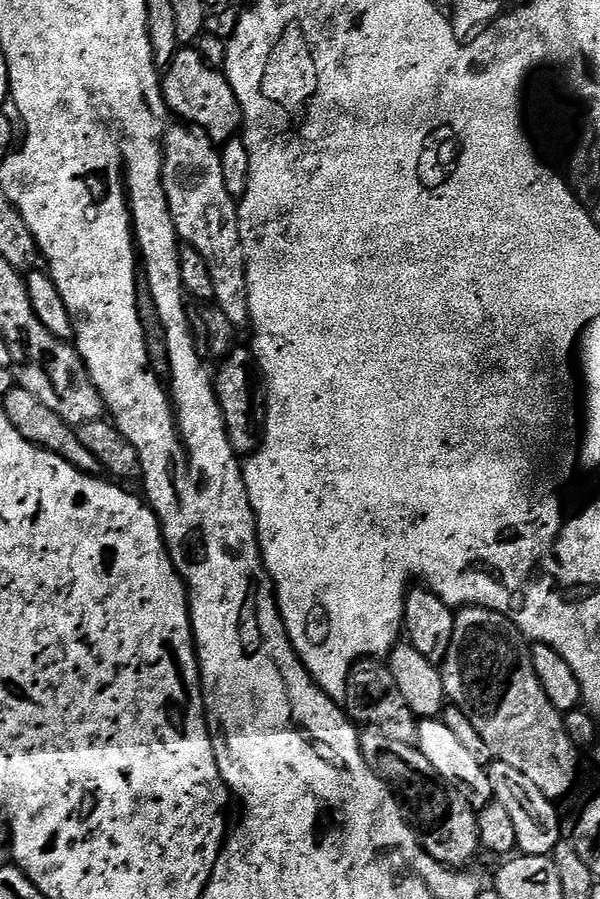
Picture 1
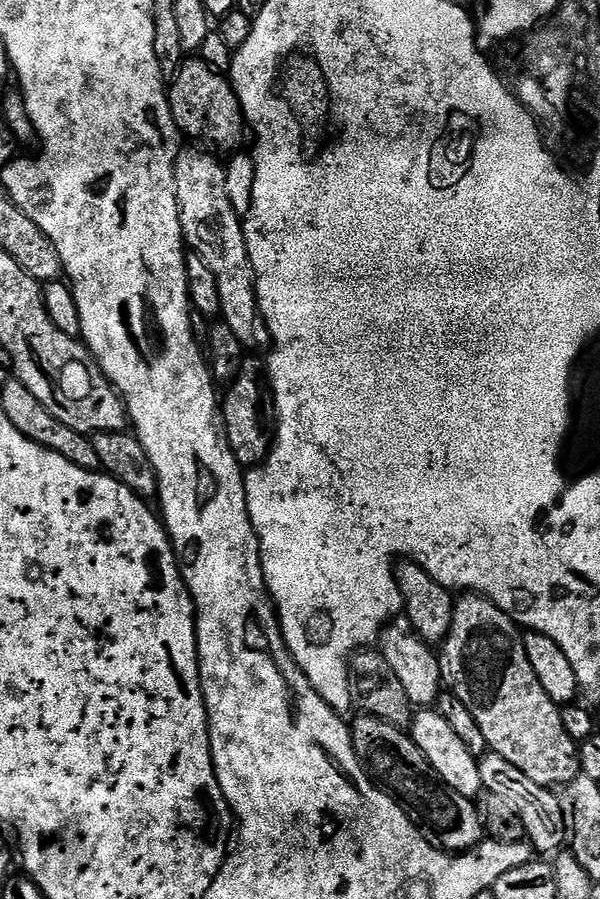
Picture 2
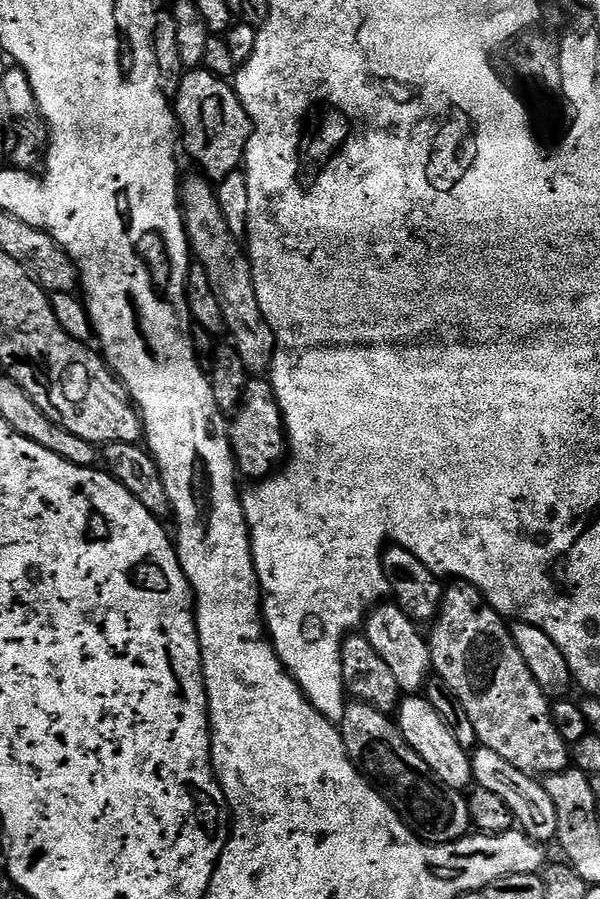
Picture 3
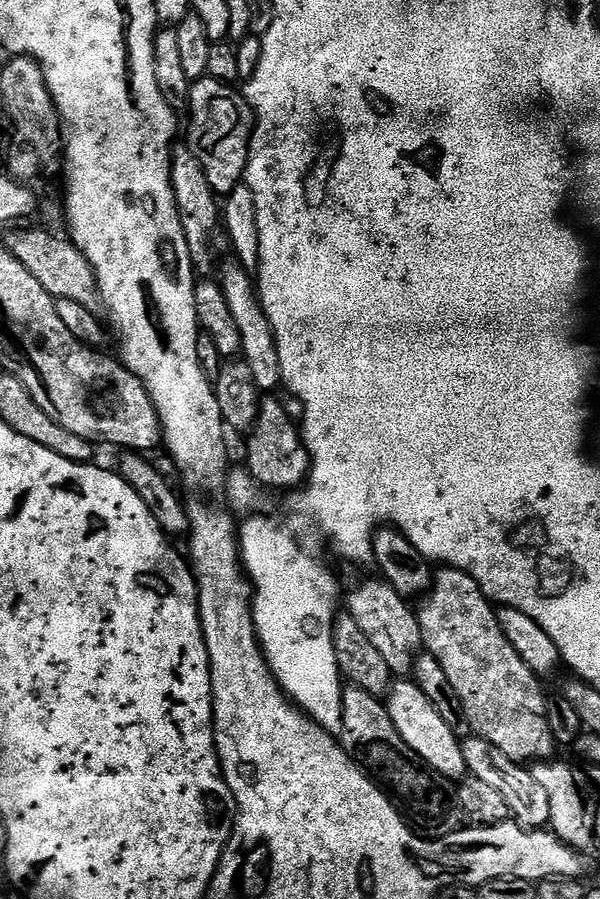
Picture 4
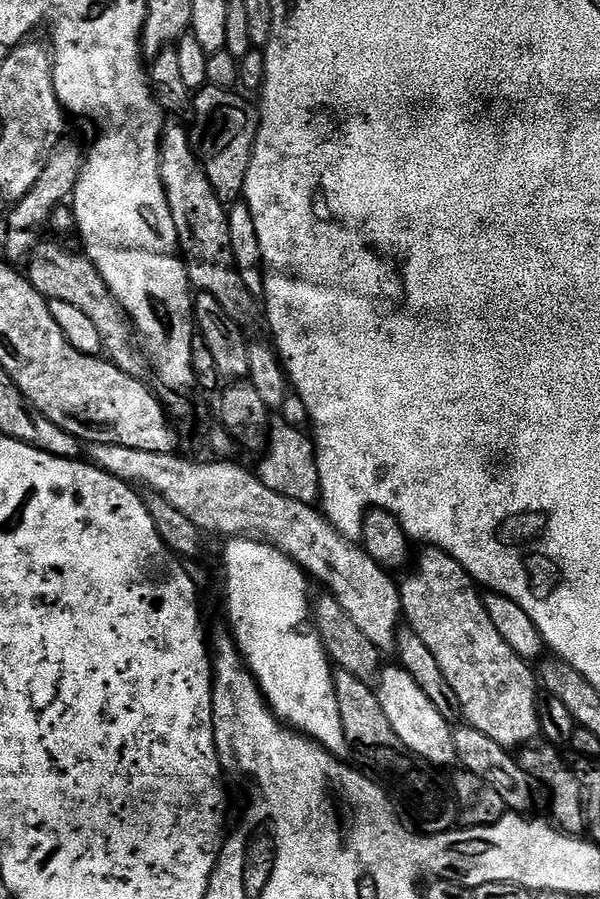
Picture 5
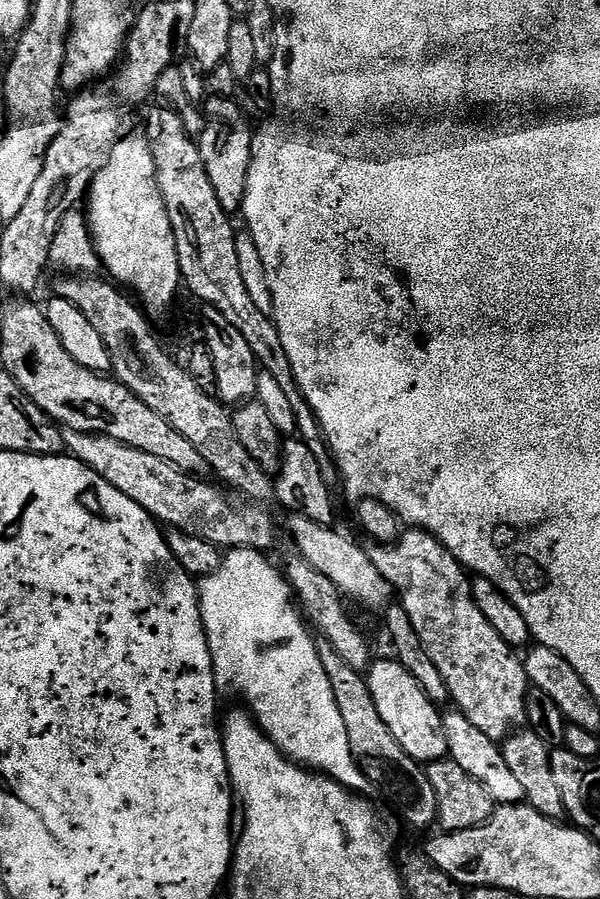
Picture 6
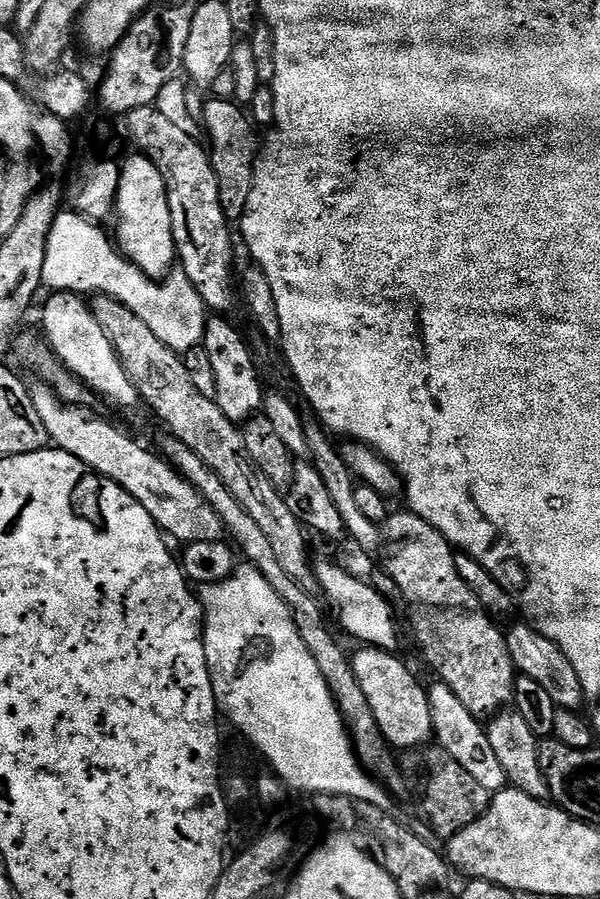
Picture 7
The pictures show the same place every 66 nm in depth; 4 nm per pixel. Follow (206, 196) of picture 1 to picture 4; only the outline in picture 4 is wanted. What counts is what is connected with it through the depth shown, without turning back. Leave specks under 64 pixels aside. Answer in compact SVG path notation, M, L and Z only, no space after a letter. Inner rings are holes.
M229 258L220 268L218 283L226 300L226 306L234 318L234 326L238 326L240 335L240 356L250 366L250 374L261 393L272 394L281 387L280 363L276 349L276 336L272 333L270 322L266 318L264 308L260 305L260 297L254 287L254 280L249 271L235 259Z

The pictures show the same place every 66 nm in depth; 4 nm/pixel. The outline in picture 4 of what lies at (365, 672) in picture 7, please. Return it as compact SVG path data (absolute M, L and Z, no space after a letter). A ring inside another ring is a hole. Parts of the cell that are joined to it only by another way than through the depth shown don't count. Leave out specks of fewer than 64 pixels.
M404 678L393 683L387 693L386 703L398 734L402 734L406 746L410 746L410 750L414 750L414 754L418 754L418 758L422 758L424 763L432 767L438 776L443 776L445 781L459 782L465 779L468 767L461 737L456 736L454 730L450 730L450 726L446 726L446 722L442 722L442 714L438 714L438 710L434 710L434 706L430 706L430 698L426 698L426 694L422 694L422 690L415 682Z

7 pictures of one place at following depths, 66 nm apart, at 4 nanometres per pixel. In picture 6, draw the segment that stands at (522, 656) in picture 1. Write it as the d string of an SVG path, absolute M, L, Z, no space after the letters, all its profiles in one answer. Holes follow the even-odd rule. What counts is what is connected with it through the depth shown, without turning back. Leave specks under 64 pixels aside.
M414 527L401 531L400 539L395 542L369 543L367 550L370 562L378 566L378 574L382 574L382 578L392 584L398 602L406 610L406 614L410 614L410 622L414 622L414 630L426 654L430 654L434 666L438 666L438 674L446 678L451 703L491 740L503 742L513 732L523 729L528 718L528 675L521 657L510 645L502 642L498 630L494 630L494 626L486 622L482 610L478 610L478 602L474 602L472 593L472 580L458 558L454 558L454 554L450 554L450 550L446 550L446 546L438 542L438 538Z

